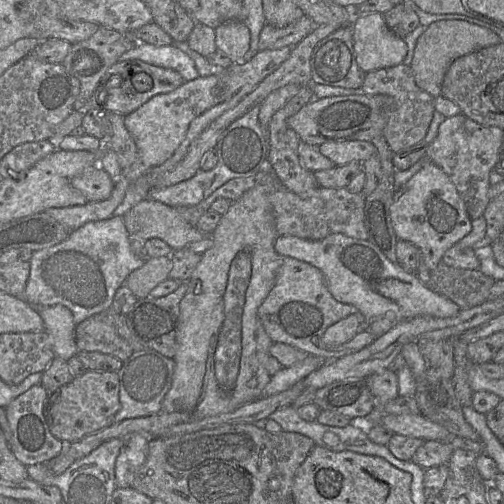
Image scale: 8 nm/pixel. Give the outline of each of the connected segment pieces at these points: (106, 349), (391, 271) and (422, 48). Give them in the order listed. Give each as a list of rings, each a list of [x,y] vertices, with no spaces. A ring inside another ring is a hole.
[[[107,311],[77,324],[75,342],[81,352],[100,352],[114,356],[122,362],[134,353],[129,343],[118,334],[113,318]]]
[[[340,233],[328,235],[322,240],[279,235],[274,248],[281,257],[291,257],[318,268],[334,299],[355,306],[368,320],[384,316],[387,312],[392,312],[397,322],[425,315],[448,318],[461,310],[451,300],[420,282],[415,275],[406,272],[399,264],[391,262],[368,239],[356,239]]]
[[[446,19],[431,23],[417,40],[410,65],[416,85],[433,98],[441,95],[444,76],[455,59],[503,42],[490,27],[495,26],[478,19],[470,21]]]

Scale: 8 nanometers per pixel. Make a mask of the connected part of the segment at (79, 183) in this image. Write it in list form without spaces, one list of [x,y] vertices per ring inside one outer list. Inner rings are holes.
[[[98,165],[87,168],[71,183],[90,202],[107,200],[115,187],[115,181]]]

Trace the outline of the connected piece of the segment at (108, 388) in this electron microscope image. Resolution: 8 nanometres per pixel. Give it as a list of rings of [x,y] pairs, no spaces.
[[[86,370],[71,382],[48,393],[43,414],[50,433],[67,445],[109,426],[119,409],[117,373]]]

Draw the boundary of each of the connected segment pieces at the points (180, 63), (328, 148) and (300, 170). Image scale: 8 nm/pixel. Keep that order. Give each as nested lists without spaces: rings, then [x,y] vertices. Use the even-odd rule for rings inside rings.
[[[136,42],[136,45],[125,52],[119,60],[141,60],[155,66],[169,68],[180,73],[185,81],[191,81],[199,77],[194,61],[174,44],[155,46],[144,42]]]
[[[331,140],[319,145],[318,149],[337,166],[362,163],[376,154],[376,148],[370,141],[361,140]]]
[[[301,85],[298,93],[279,109],[273,116],[269,124],[268,136],[268,154],[267,164],[270,167],[280,183],[289,191],[301,194],[309,190],[315,190],[319,187],[313,172],[306,170],[300,163],[298,155],[298,146],[300,138],[298,134],[287,124],[288,119],[296,114],[303,106],[309,103],[313,97],[312,85]]]

